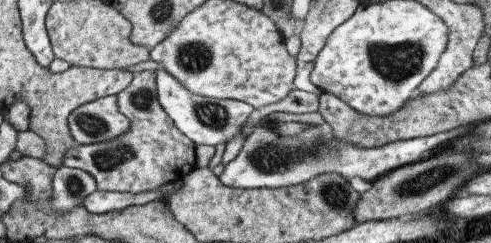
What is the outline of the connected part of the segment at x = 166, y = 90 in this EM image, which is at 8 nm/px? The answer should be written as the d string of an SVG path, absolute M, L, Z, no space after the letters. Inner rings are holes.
M157 69L155 74L156 98L163 111L172 119L178 131L191 140L193 145L219 145L226 143L240 132L254 107L243 101L232 99L213 99L187 91L172 75Z

